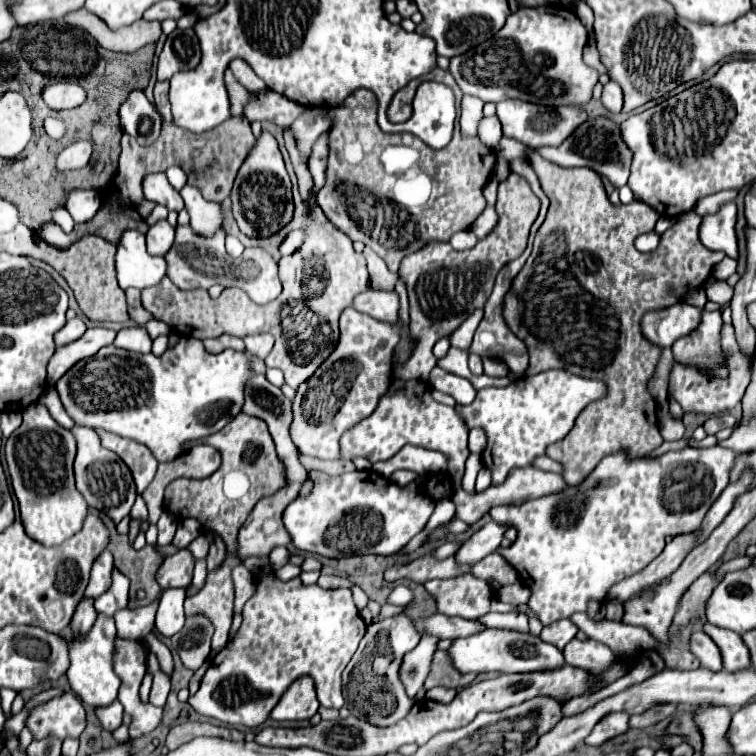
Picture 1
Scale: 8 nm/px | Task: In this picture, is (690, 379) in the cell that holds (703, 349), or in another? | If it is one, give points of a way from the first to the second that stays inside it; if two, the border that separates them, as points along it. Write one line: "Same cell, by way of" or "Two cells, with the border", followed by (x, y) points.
Two cells, with the border (675, 362), (691, 366), (697, 371), (709, 375), (711, 378), (728, 378), (727, 354), (722, 346), (721, 335), (724, 325)

